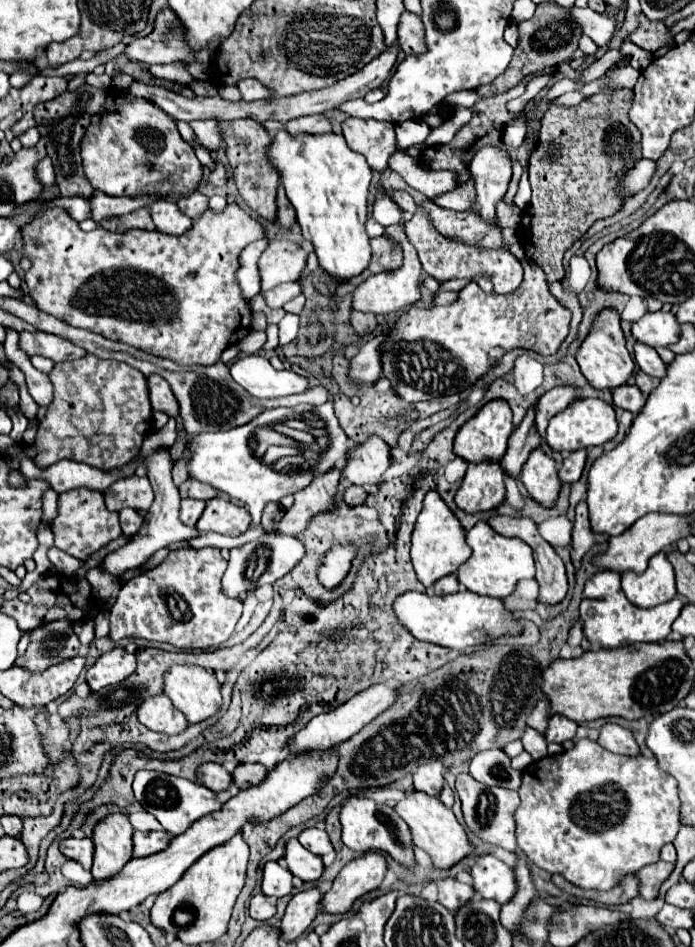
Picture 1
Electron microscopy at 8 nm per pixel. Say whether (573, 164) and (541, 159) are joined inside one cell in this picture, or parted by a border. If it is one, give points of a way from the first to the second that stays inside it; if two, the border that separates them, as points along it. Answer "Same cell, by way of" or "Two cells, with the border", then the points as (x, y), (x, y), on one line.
Same cell, by way of (557, 160)

